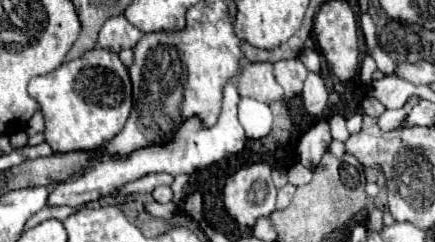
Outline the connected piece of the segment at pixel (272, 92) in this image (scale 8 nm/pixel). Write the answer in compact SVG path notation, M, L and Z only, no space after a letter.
M249 62L245 68L241 68L235 76L235 86L241 96L249 96L265 104L285 100L283 88L273 78L271 64L265 62Z

